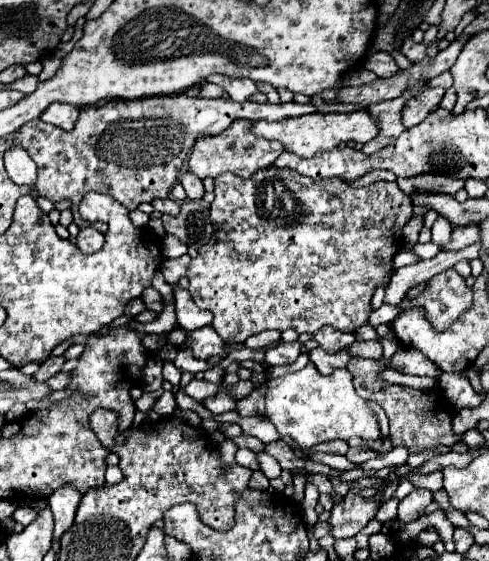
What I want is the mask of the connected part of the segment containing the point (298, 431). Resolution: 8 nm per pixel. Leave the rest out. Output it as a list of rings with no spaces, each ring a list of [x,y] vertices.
[[[313,363],[307,367],[287,373],[277,379],[267,381],[265,397],[265,417],[275,425],[281,437],[291,437],[301,449],[311,449],[313,445],[331,441],[331,439],[377,439],[379,421],[377,415],[369,409],[367,401],[361,399],[351,383],[351,373],[347,369],[335,369],[331,375],[323,377]]]

